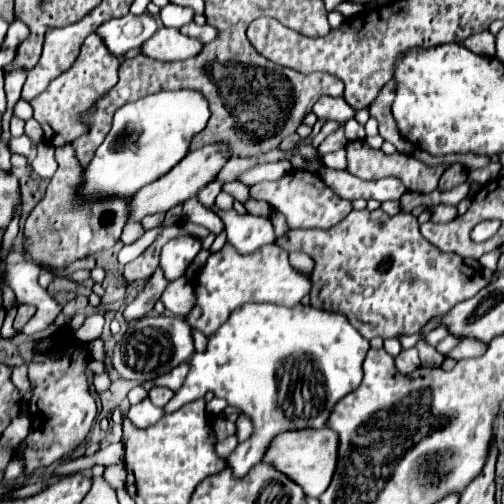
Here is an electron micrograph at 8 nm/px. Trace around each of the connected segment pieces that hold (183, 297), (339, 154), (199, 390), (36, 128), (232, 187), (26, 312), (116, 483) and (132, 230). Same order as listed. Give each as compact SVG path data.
M180 277L176 281L172 281L168 285L168 289L162 293L160 299L168 311L172 311L174 315L188 315L188 309L192 307L194 301L194 293L192 293L192 283L186 277Z
M340 149L336 153L330 153L330 155L324 155L322 157L322 163L330 169L346 169L346 151Z
M298 303L296 307L278 307L278 305L242 305L238 311L230 315L230 319L218 329L210 339L204 353L196 353L190 359L190 373L184 385L176 391L176 395L164 407L166 413L180 409L184 403L204 397L204 389L214 391L216 397L226 399L228 405L240 409L246 417L250 417L254 431L252 435L238 443L238 447L228 457L228 465L232 467L236 477L244 477L248 469L260 463L274 441L276 435L306 429L306 427L326 427L332 415L334 405L352 393L362 381L362 361L370 349L368 339L364 339L350 321L340 313L320 311L312 305Z
M33 118L25 122L24 133L32 140L35 149L44 137L41 125Z
M240 181L224 183L222 191L226 191L226 193L232 193L232 197L234 197L236 201L240 201L240 203L244 203L244 201L246 201L246 197L248 197L248 187L246 187L244 183L240 183Z
M20 305L20 307L18 307L18 315L16 315L16 319L14 319L14 329L16 329L16 331L22 331L22 327L30 321L30 317L34 315L34 311L36 311L36 309L32 309L32 305Z
M124 463L108 465L108 467L104 469L104 479L108 481L108 485L110 485L112 489L124 487L124 483L126 483L126 467L124 467Z
M126 225L120 239L122 239L122 243L132 243L142 235L144 235L144 227L142 225Z

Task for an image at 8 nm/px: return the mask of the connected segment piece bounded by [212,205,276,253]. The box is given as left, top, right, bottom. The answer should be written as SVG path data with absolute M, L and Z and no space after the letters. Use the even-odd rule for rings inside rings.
M216 205L212 207L214 213L220 215L224 221L226 233L228 233L228 243L234 245L240 253L252 253L260 245L272 243L276 239L272 221L268 217L256 217L256 215L238 215L234 209L232 211L218 211Z

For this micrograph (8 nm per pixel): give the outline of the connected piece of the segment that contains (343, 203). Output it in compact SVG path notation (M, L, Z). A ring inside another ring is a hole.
M294 169L286 177L272 183L256 183L250 187L250 193L254 199L268 201L276 211L284 213L290 229L330 229L352 211L350 201L340 199L330 187L324 185L324 181L316 173L302 169Z

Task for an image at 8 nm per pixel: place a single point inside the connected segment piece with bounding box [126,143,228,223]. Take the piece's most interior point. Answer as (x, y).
(200, 167)

